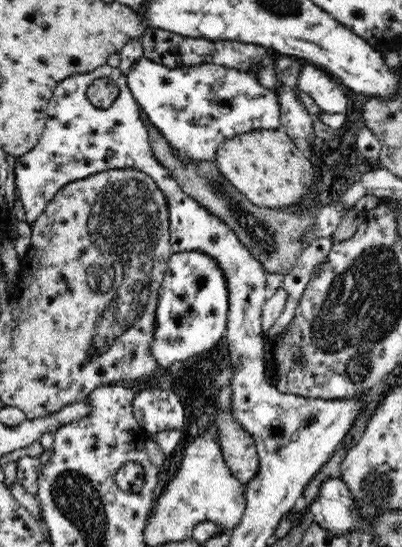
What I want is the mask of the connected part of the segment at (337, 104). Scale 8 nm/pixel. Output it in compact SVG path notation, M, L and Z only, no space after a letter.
M315 65L304 66L298 74L298 87L301 94L309 94L323 112L330 114L347 112L347 89L323 69Z

